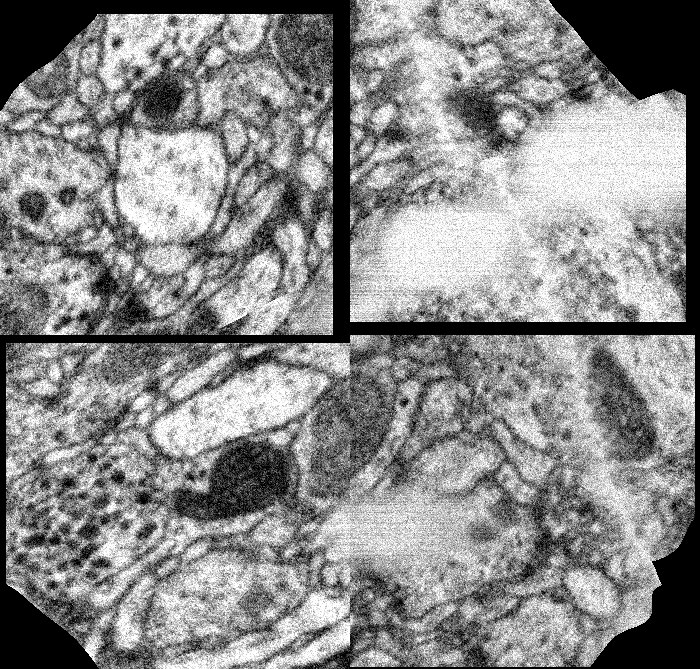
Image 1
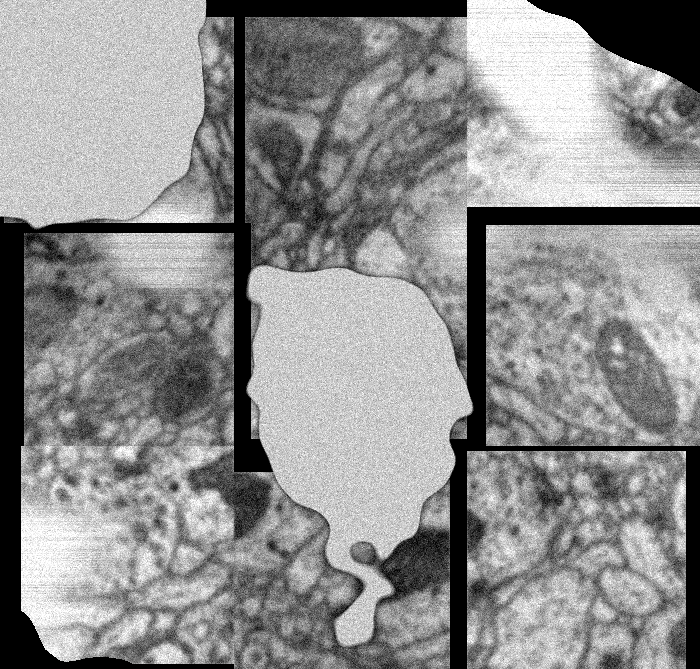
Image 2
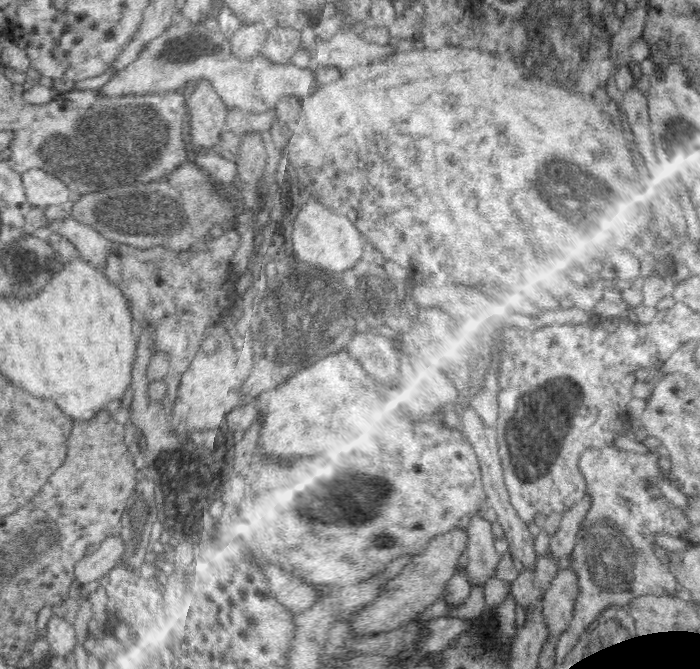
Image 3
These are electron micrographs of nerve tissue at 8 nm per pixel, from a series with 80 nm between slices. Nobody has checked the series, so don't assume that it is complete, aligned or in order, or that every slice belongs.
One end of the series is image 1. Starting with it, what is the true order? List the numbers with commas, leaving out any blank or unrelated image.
1, 2, 3

